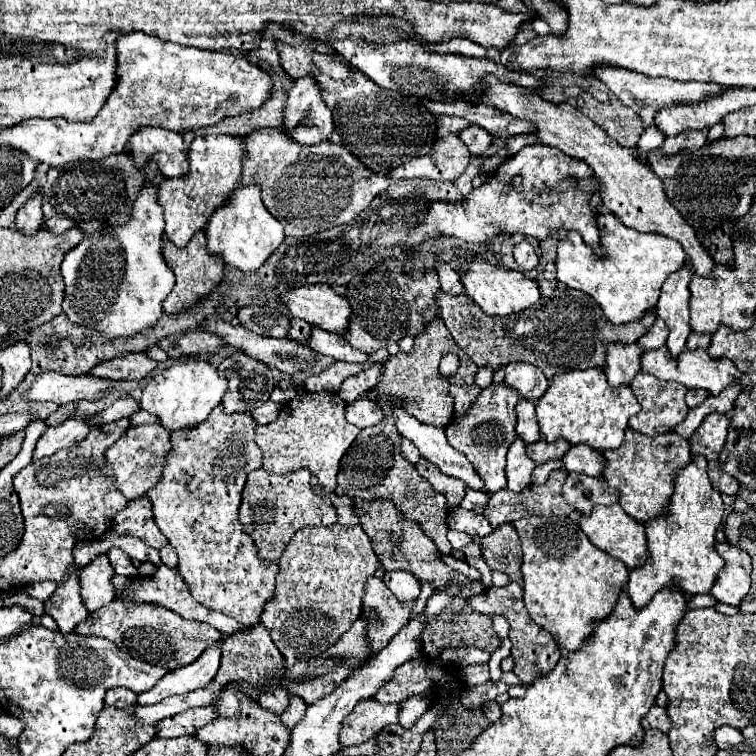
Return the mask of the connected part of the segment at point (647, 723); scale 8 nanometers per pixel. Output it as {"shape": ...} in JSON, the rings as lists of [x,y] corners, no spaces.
{"shape":[[[655,705],[655,707],[647,713],[647,717],[643,717],[641,725],[643,725],[643,729],[659,729],[659,731],[667,733],[667,731],[671,729],[671,719],[669,719],[665,707]]]}

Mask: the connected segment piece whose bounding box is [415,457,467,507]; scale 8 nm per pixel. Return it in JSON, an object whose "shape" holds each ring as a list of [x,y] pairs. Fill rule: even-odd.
{"shape":[[[423,457],[417,461],[417,471],[431,483],[431,487],[439,493],[443,493],[447,497],[447,505],[449,507],[457,507],[465,495],[467,485],[463,481],[459,481],[457,477],[449,477],[445,473],[441,473],[433,463],[425,461]]]}

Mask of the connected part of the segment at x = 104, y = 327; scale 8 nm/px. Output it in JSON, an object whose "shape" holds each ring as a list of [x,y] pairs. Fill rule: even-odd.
{"shape":[[[145,183],[133,203],[129,223],[103,227],[71,249],[61,265],[65,279],[63,311],[71,323],[93,327],[107,339],[131,337],[153,327],[161,317],[161,303],[175,285],[173,269],[161,253],[165,219],[157,199],[159,187]]]}

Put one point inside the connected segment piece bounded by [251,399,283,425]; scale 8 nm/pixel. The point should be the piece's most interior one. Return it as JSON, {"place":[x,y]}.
{"place":[268,412]}

